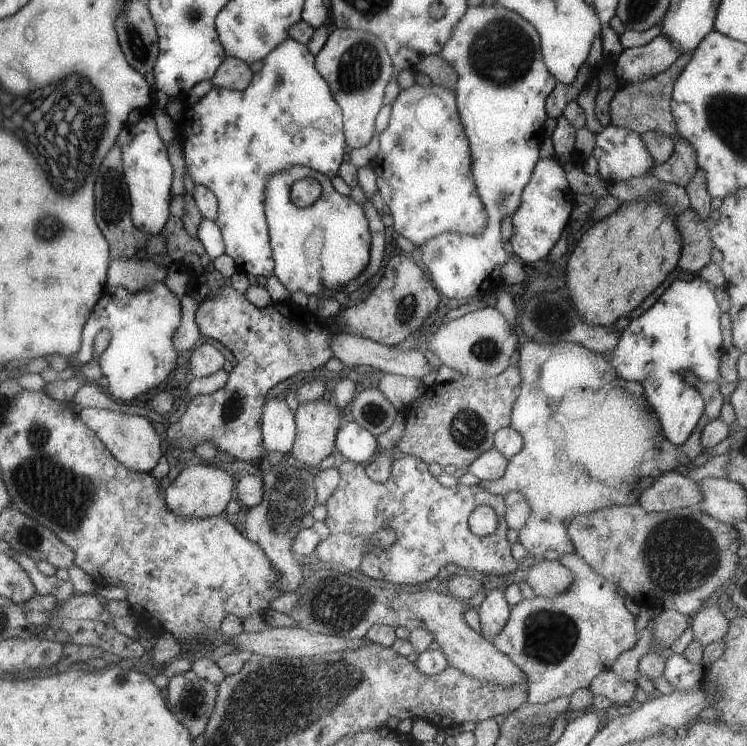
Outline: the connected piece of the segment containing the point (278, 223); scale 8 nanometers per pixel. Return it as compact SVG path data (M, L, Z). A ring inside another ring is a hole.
M294 166L271 175L265 186L265 215L275 260L273 274L291 293L300 290L308 297L312 294L318 297L335 294L341 291L338 287L347 285L350 280L359 276L370 260L371 234L365 210L350 195L338 193L332 187L331 178L321 172L308 167ZM300 178L314 178L322 186L320 197L310 206L296 207L290 199L291 186ZM330 284L338 284L338 287L330 289Z

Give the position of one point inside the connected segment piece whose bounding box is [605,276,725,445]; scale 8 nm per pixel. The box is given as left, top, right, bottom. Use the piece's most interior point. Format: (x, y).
(680, 334)

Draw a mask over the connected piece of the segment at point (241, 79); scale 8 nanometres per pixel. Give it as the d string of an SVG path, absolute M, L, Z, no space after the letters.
M227 56L216 69L216 74L211 80L213 86L218 89L241 91L251 83L252 77L253 73L247 62Z

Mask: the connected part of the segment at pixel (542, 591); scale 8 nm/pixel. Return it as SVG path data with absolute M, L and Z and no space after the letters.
M542 560L526 571L526 582L533 588L537 595L553 597L564 593L573 581L573 572L560 561Z

